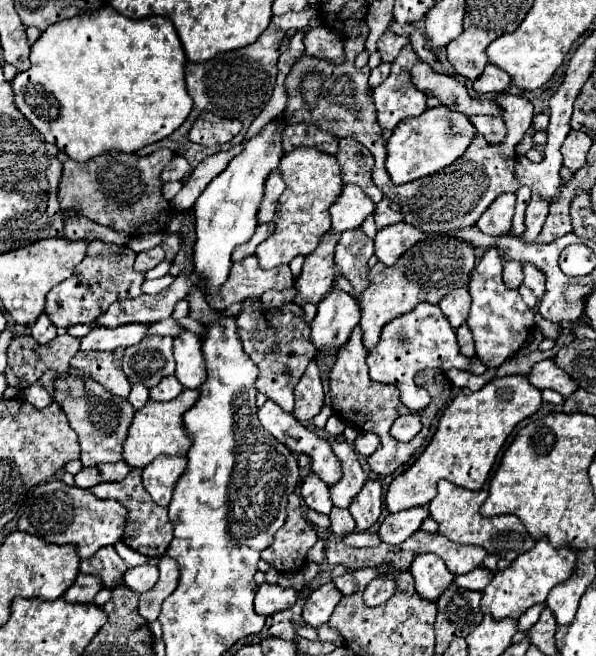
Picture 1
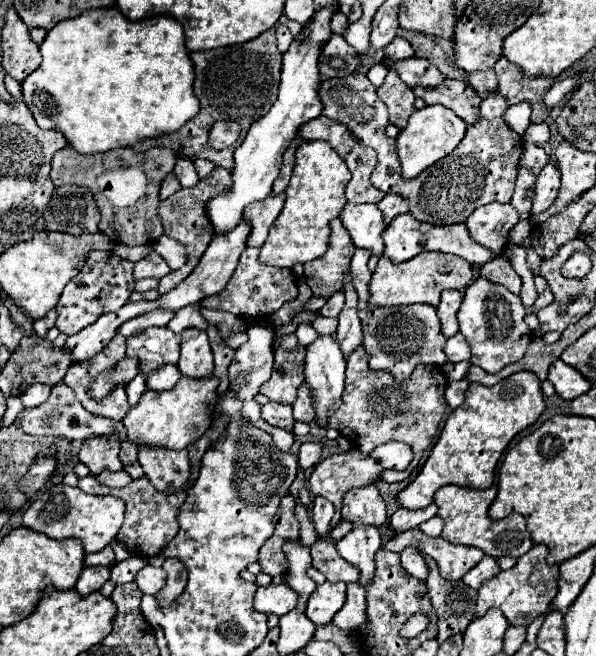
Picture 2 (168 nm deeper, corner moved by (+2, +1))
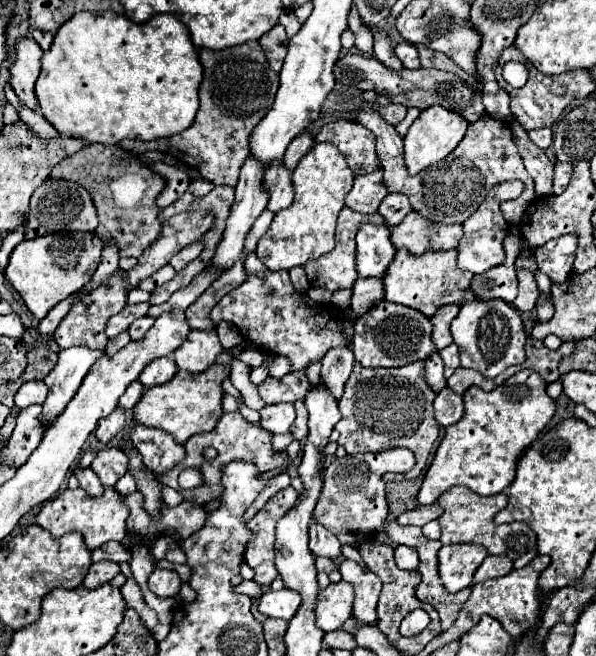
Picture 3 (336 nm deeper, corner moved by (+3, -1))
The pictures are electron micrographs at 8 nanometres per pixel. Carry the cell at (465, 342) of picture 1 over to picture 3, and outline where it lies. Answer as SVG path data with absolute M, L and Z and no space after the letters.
M449 344L447 348L439 350L439 356L445 362L445 378L449 378L455 372L455 368L459 366L459 348L455 344Z

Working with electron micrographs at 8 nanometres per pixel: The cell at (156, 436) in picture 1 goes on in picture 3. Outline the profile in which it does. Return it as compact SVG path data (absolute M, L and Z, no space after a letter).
M213 364L209 370L201 374L185 374L185 370L179 370L171 382L147 388L143 392L141 400L133 408L133 420L141 426L159 428L171 434L177 444L185 444L191 436L215 428L217 420L223 414L221 382L229 376L229 372L231 372L229 366L219 366L219 364Z

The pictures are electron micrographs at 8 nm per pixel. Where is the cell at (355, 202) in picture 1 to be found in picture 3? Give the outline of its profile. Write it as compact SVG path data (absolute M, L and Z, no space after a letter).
M361 222L357 232L357 258L355 258L359 276L383 278L385 266L389 266L389 262L393 260L393 254L395 254L395 248L389 240L389 226Z

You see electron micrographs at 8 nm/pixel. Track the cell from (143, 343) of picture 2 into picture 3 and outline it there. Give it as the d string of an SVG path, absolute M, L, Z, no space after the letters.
M143 316L143 318L139 318L139 320L135 320L131 326L129 326L129 336L131 336L131 340L133 342L139 342L141 338L145 338L145 334L147 334L147 330L153 326L153 318L149 318L149 316Z

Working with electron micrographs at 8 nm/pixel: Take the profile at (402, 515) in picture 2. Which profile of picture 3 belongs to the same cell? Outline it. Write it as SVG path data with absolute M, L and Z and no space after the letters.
M431 504L431 506L419 506L415 510L409 510L409 512L403 512L397 522L401 526L407 526L407 524L413 524L413 526L425 526L427 522L439 518L443 514L441 506L439 504Z

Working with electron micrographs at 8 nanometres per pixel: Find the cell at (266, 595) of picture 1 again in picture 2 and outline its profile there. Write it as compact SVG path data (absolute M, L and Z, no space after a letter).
M270 584L266 588L258 588L254 598L254 608L264 614L284 616L296 606L296 600L298 600L298 594L290 586Z

